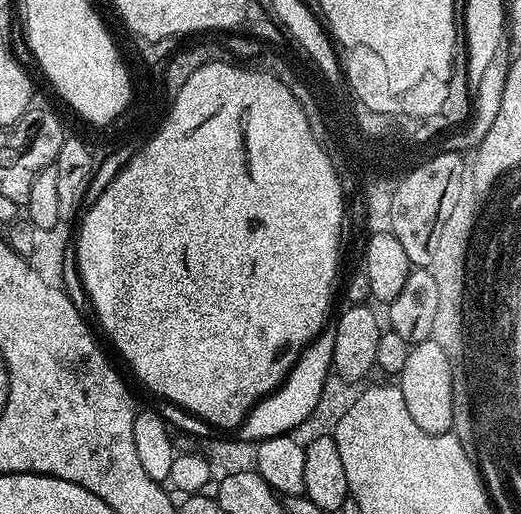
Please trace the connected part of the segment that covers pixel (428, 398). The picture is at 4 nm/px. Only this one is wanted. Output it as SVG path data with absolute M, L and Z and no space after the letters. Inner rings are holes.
M430 337L427 341L410 346L407 365L403 365L403 373L399 377L403 401L407 401L411 418L415 420L415 425L419 425L419 429L423 429L423 433L447 435L454 430L453 371L449 357L450 352Z

